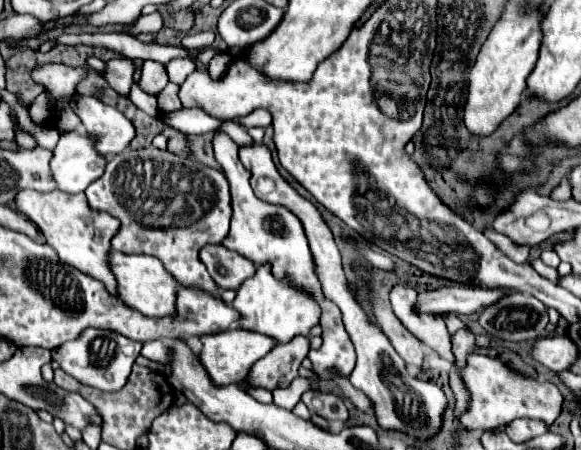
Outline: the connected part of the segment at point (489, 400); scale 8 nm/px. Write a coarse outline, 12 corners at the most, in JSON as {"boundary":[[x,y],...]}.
{"boundary":[[471,354],[467,430],[551,426],[563,396],[499,358]]}

